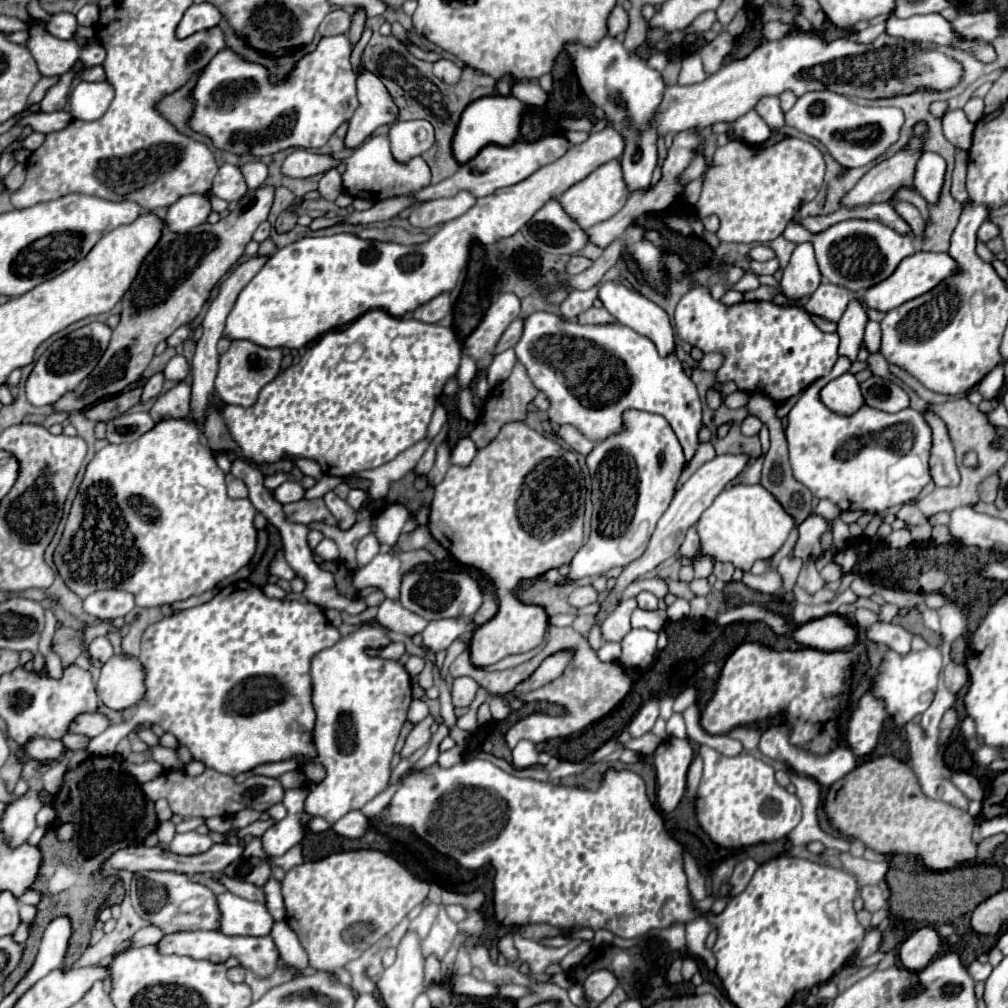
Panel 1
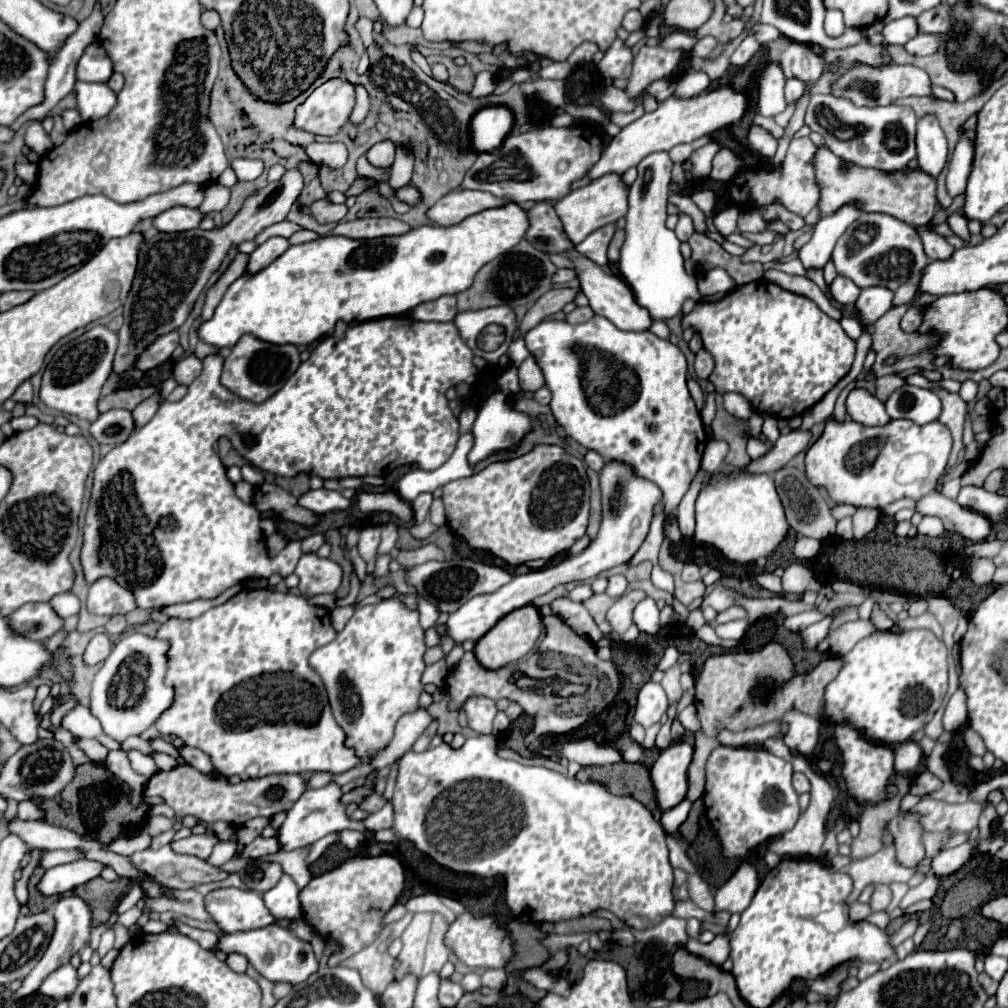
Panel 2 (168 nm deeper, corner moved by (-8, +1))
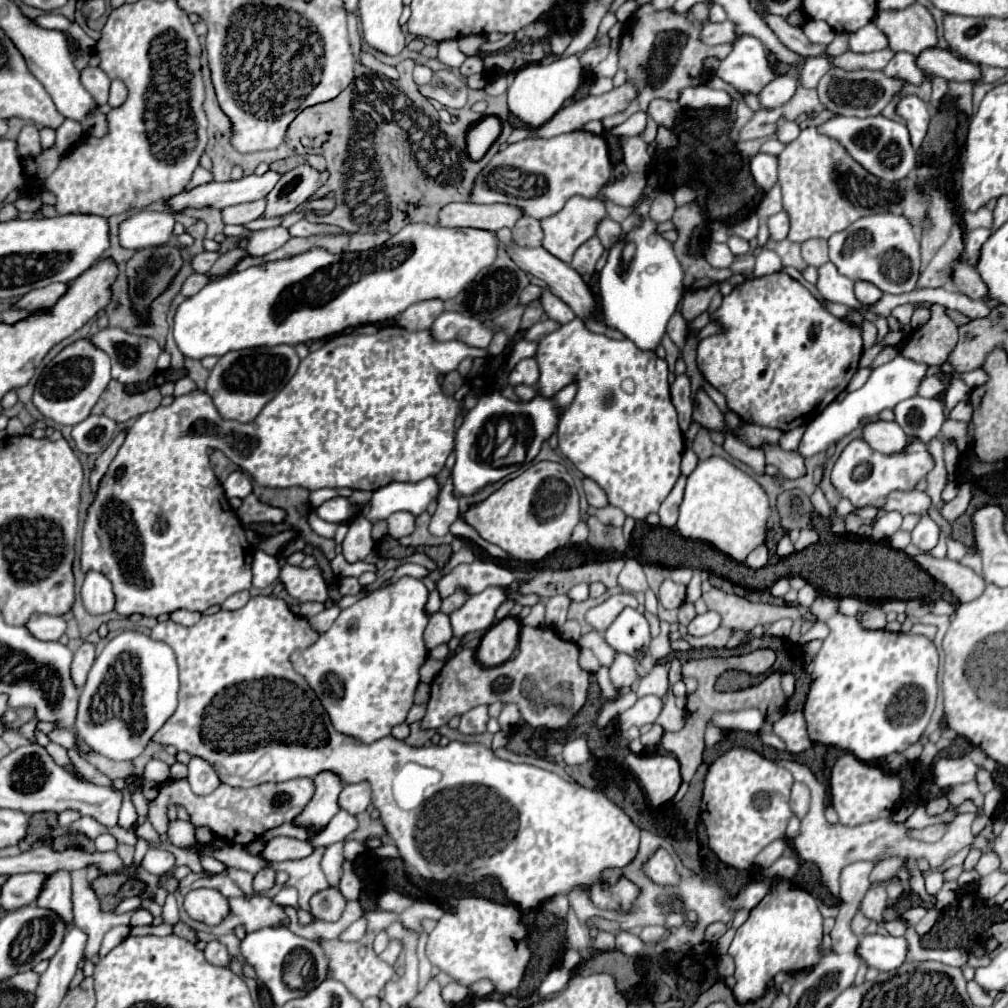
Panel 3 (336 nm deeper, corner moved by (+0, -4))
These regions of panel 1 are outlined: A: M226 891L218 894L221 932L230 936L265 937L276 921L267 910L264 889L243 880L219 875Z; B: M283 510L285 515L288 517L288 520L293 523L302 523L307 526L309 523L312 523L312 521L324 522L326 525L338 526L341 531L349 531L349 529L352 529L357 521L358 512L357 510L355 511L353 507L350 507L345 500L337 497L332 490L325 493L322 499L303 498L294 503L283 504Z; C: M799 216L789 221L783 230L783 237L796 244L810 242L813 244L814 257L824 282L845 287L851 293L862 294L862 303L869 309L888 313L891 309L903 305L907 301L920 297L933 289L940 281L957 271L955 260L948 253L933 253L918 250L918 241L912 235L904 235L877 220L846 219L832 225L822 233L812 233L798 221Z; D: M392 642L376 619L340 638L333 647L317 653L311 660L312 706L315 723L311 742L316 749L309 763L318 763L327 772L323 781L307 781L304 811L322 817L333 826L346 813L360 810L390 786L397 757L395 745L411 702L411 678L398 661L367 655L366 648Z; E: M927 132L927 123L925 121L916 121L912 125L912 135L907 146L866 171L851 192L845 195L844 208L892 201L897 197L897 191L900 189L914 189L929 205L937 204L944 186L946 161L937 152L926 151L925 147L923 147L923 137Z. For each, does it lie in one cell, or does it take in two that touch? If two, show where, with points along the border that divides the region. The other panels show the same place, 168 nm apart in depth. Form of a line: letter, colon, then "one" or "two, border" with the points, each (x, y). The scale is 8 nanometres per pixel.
A: two, border (226, 890), (246, 898), (265, 904)
B: two, border (323, 499), (324, 505), (338, 525)
C: two, border (918, 250), (903, 258), (883, 280), (869, 286), (861, 293)
D: one
E: two, border (925, 151), (915, 163), (912, 180), (913, 188)

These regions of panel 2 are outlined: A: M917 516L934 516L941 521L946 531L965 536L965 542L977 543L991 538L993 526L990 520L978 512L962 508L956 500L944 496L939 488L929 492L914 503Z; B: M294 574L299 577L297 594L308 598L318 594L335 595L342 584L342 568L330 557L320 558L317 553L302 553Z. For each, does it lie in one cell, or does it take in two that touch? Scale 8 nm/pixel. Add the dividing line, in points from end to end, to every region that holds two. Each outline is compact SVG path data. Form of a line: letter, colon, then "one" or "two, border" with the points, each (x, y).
A: one
B: one

